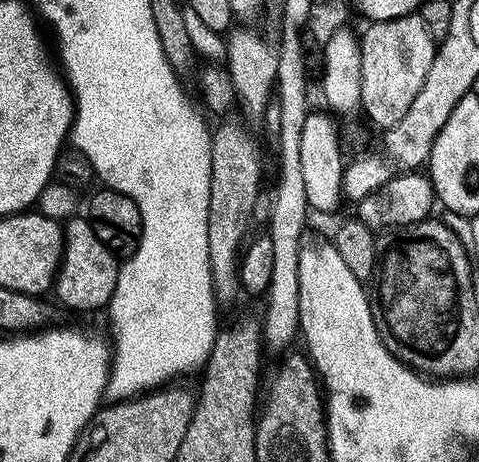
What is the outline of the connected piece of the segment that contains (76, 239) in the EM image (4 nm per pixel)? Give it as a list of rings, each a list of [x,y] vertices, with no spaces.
[[[74,217],[64,224],[65,254],[61,257],[61,268],[57,271],[55,292],[57,299],[73,311],[97,311],[108,308],[119,281],[118,256],[103,241],[89,223],[88,218]]]

